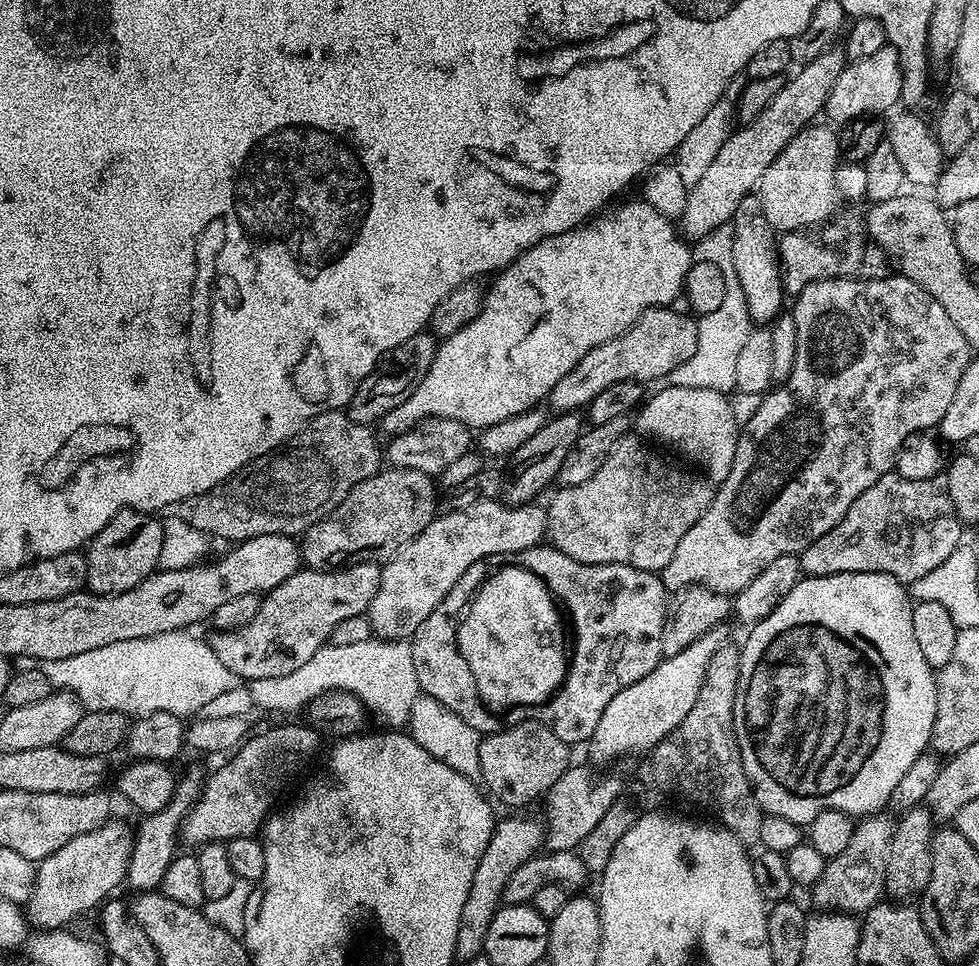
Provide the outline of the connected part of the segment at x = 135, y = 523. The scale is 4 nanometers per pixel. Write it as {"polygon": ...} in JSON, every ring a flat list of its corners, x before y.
{"polygon":[[121,508,114,518,86,545,88,561,87,591,114,596,138,586,158,568,158,554,162,550,163,523,155,515]]}

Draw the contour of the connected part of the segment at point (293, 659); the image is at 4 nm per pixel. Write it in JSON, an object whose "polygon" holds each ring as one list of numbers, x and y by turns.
{"polygon":[[379,563,353,564,343,570,301,570,295,572,286,582,272,588,261,599,260,609,240,628,220,630,210,640,218,662,226,666,241,681,251,682,262,678,278,678,298,670,302,662,310,662,314,654,332,639,334,626,346,618,363,616,380,585]]}

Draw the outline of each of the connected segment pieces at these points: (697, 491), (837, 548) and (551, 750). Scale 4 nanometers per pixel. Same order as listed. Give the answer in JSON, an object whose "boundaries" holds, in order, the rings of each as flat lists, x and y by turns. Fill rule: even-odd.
{"boundaries":[[[622,435,612,443,602,466,586,482,557,491,552,505,546,508,546,532,551,547,583,564,625,564,643,572,663,573,670,558,674,558,674,550,678,550,678,542,682,542,682,534,711,506,714,492,703,479,671,468,647,446,639,435]],[[889,474,878,478,870,490,862,490,844,517,799,553,800,567,805,577,881,572,910,586,954,554,962,542,960,528,962,521,956,517,943,479,907,480]],[[535,723,516,724,513,728,504,726,492,735,485,735,474,755,474,763,476,762,477,766,480,767,481,781,479,780,479,783,482,785,483,791,493,801,501,800,502,803,509,804,512,807,509,809,512,810,523,809,520,807,530,803,531,800,538,799,539,801,570,767,570,761,568,761,569,745,561,737,552,733,543,723]]]}

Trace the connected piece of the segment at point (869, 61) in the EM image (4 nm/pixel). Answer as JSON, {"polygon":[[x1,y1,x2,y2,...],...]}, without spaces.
{"polygon":[[891,46,869,54,867,58,845,63,842,74,838,74,838,82,834,82,834,90,830,90,826,105,826,116,833,120,836,126,843,126,849,120,857,120,860,116,875,116,884,114,887,108,901,103,902,70,900,59]]}

